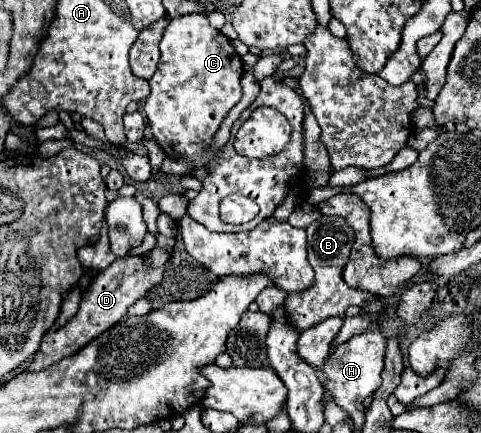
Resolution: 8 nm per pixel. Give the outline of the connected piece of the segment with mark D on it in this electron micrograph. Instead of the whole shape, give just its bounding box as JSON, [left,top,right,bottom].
[28,247,172,371]

